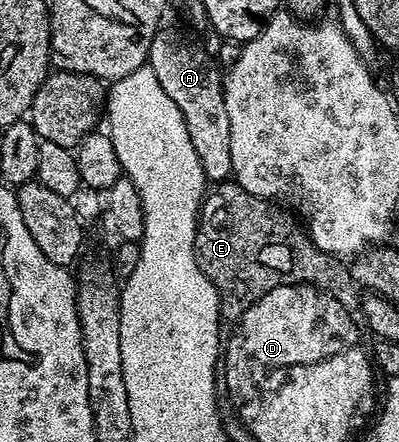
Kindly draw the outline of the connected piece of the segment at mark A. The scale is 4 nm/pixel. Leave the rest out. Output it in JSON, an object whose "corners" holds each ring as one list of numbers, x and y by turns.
{"corners":[[159,29,151,41,147,64,167,97,183,113,191,146,203,165,203,173,210,184,224,183,232,176,231,120,228,119,222,74,212,58,199,47,187,41,179,32]]}

